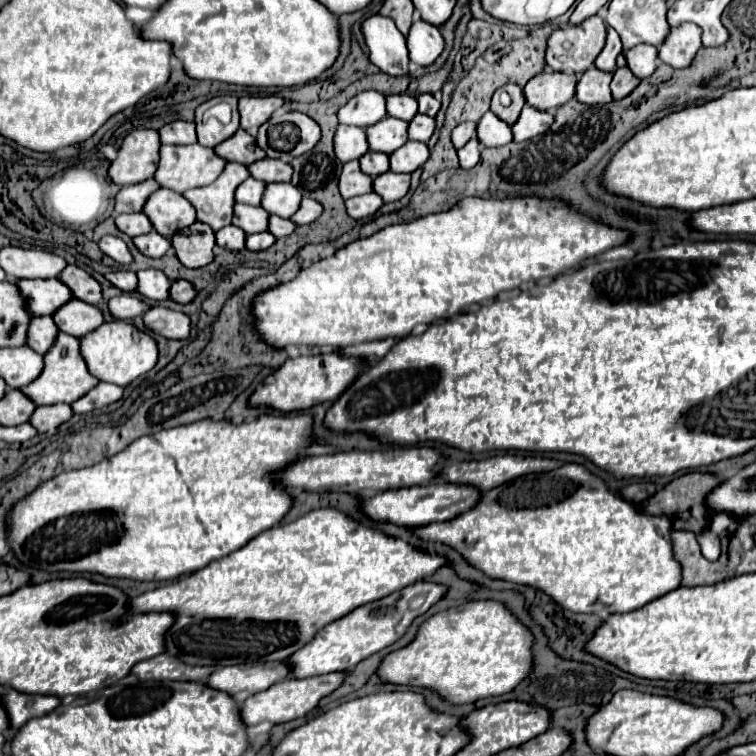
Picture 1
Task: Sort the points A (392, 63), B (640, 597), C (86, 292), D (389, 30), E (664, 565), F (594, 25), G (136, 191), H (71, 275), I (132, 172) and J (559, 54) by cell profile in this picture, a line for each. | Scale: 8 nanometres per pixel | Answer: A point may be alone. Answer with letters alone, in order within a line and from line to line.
A D
B E
C H
F J
G
I

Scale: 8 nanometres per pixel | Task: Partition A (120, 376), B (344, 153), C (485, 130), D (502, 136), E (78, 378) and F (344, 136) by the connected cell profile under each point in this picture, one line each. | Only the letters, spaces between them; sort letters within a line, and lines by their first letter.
A
B F
C D
E

